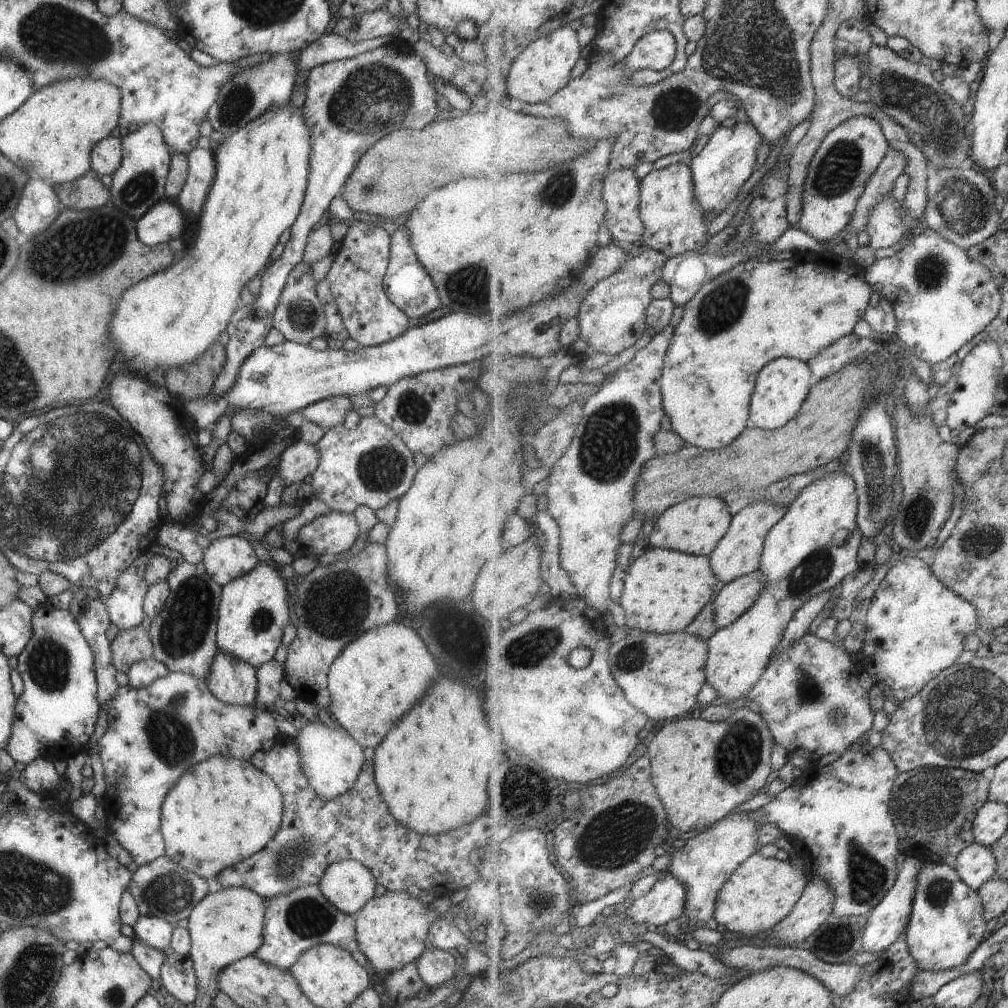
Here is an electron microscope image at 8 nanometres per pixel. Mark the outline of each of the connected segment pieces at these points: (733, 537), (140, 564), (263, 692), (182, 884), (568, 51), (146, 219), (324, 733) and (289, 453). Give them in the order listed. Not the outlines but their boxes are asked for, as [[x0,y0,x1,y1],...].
[[710,501,787,585],[102,553,155,629],[254,661,284,708],[127,854,207,926],[504,26,581,104],[135,198,187,245],[293,721,364,799],[277,439,320,486]]

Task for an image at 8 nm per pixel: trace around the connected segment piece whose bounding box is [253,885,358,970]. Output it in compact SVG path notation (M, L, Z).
M318 885L300 886L265 902L262 943L253 954L259 960L287 970L300 952L316 944L329 943L350 953L358 949L354 927L356 915L338 911L321 894Z

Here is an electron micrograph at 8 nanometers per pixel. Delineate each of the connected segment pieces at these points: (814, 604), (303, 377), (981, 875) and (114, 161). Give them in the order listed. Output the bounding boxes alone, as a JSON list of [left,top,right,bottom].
[[775,591,831,655],[184,244,629,431],[956,843,998,890],[90,135,121,177]]

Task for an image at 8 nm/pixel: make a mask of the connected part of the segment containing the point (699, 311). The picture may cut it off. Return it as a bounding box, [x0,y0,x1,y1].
[662,251,872,450]

